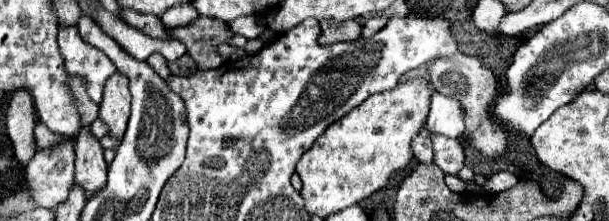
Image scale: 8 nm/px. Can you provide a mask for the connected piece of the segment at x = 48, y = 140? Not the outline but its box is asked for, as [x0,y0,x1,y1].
[35,122,69,150]

